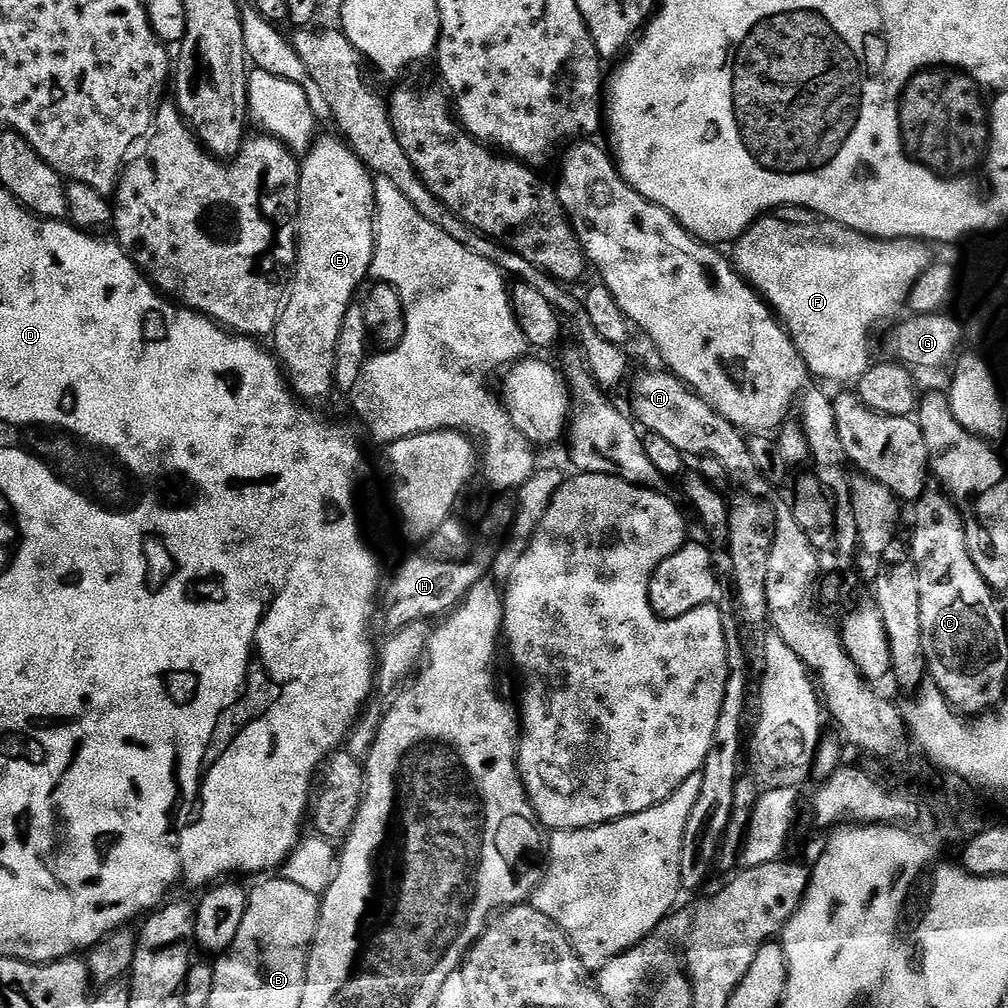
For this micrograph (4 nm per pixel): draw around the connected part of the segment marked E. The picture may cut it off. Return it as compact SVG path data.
M331 135L313 139L311 148L302 156L296 267L280 310L280 321L270 337L274 355L293 393L304 402L324 400L334 392L338 334L348 308L357 299L360 283L369 279L376 245L373 173L345 140Z

